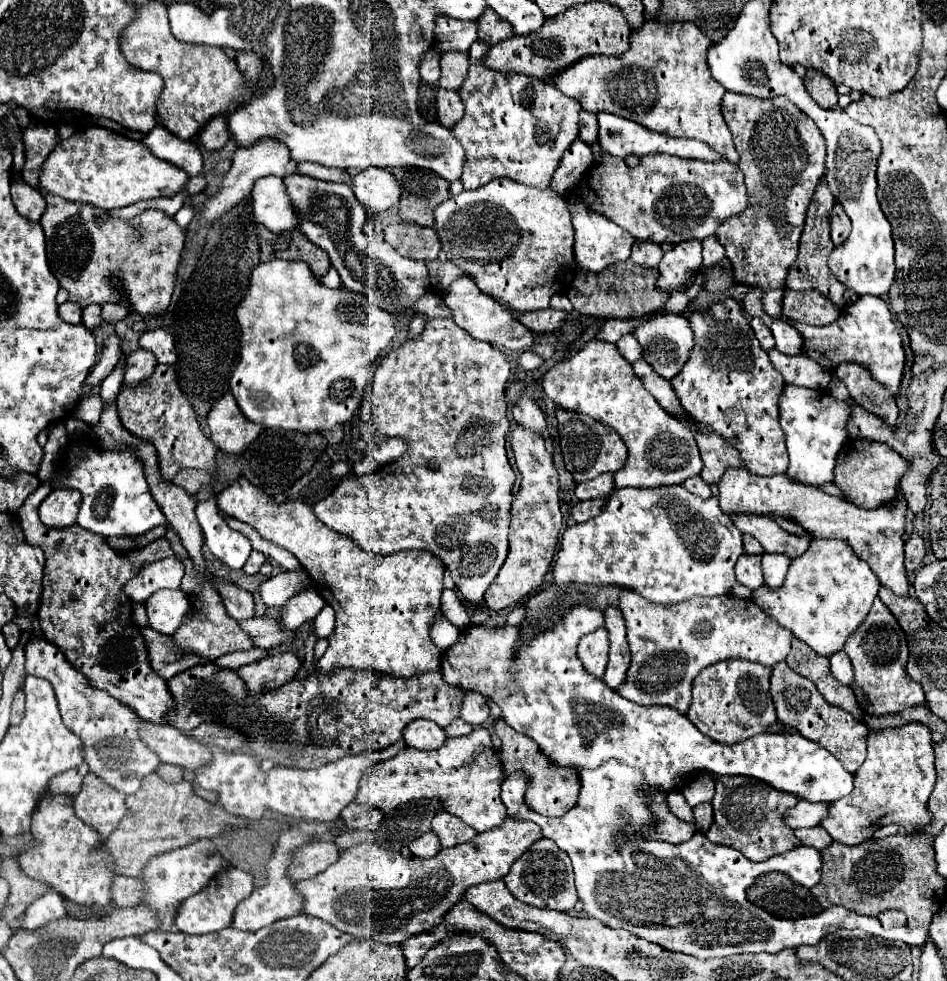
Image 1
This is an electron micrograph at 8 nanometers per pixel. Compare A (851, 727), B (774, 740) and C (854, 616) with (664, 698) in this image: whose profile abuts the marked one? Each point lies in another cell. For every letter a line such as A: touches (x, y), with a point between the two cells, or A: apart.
A: touches (778, 662)
B: touches (648, 706)
C: touches (772, 617)

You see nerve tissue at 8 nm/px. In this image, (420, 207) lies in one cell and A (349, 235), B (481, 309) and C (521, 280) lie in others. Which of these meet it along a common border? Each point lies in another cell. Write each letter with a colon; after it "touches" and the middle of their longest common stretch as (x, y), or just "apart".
A: apart
B: apart
C: touches (435, 208)

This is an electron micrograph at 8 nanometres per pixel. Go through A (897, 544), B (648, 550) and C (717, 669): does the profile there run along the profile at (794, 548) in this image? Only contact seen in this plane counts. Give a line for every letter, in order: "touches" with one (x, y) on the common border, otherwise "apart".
A: touches (753, 514)
B: touches (735, 525)
C: apart

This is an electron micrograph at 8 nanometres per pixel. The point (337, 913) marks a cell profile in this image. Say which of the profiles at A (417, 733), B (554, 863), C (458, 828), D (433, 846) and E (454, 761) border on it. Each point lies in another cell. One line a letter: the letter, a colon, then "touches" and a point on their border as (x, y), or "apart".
A: apart
B: touches (520, 856)
C: touches (459, 844)
D: touches (426, 858)
E: touches (493, 828)

